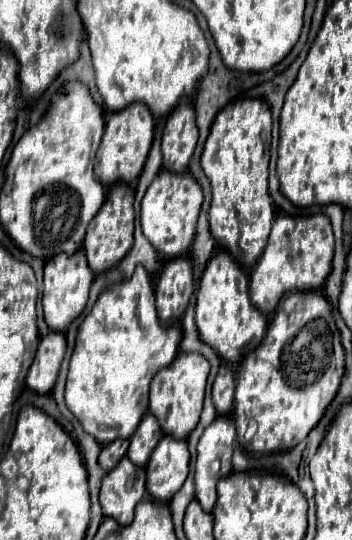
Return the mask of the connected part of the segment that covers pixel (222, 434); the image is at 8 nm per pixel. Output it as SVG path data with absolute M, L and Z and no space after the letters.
M216 417L198 441L196 459L196 501L206 513L212 513L216 503L216 483L232 473L232 451L236 441L236 427L228 417Z

